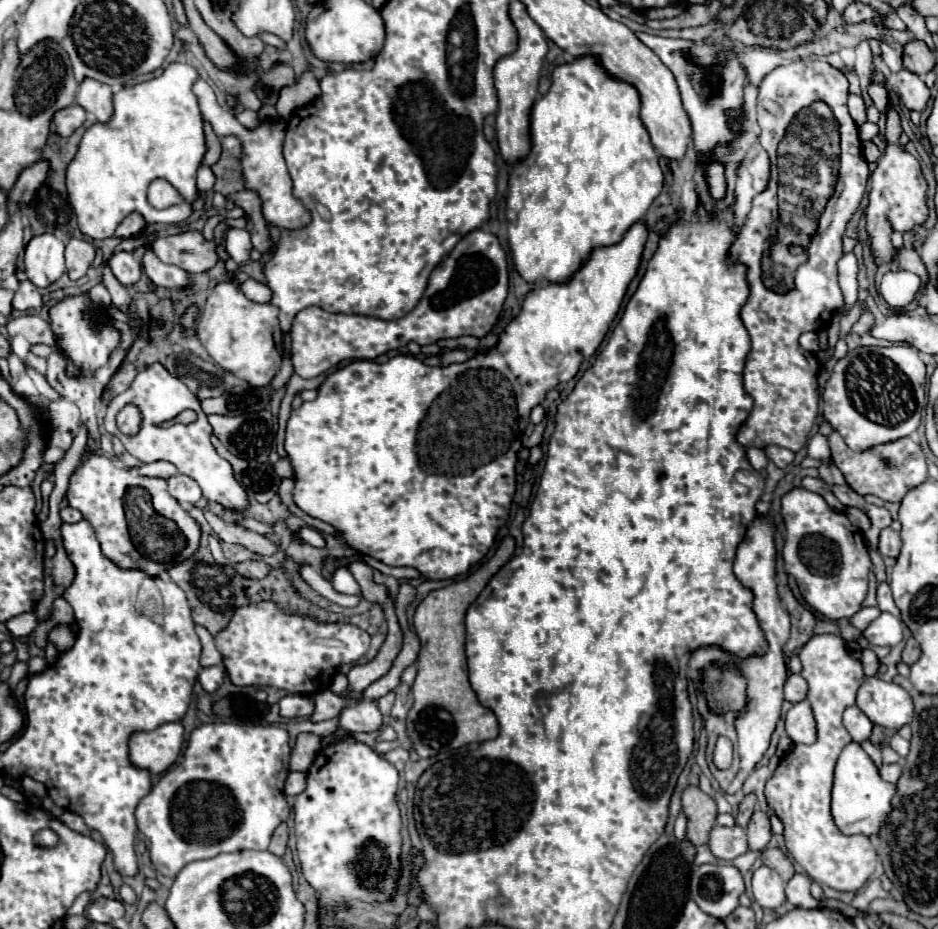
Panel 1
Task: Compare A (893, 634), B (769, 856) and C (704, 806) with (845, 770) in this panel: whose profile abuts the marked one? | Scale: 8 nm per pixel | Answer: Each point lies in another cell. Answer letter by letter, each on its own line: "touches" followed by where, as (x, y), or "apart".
A: apart
B: apart
C: apart

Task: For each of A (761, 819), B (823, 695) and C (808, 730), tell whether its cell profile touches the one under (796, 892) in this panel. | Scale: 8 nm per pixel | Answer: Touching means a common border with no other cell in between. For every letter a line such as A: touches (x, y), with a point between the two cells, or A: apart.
A: apart
B: touches (809, 878)
C: apart

